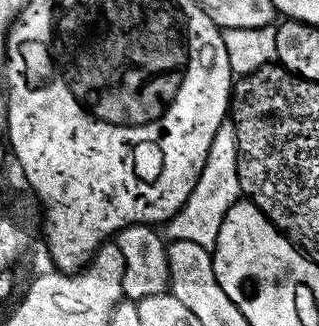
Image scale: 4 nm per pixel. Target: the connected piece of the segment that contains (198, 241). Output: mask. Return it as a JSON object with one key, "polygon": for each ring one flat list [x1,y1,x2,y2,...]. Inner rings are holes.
{"polygon":[[212,152,201,168,199,179,193,187,191,195,184,206,176,212,171,221,166,223,165,234,172,243,186,244,191,248,214,251,217,232,221,228,221,220,225,212,234,202,240,201,241,191,237,176,237,160,234,153,218,154],[171,237,171,238,170,238]]}

